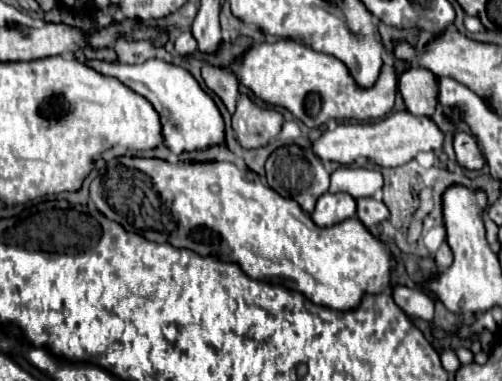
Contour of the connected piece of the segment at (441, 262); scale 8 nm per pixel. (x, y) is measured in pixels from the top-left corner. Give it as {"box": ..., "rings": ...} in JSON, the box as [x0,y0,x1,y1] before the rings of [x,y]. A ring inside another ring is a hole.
{"box":[435,243,453,269],"rings":[[[443,243],[439,247],[439,251],[435,253],[435,261],[437,261],[437,267],[439,269],[447,269],[453,263],[453,253],[451,253],[451,249],[449,249],[447,243]]]}

